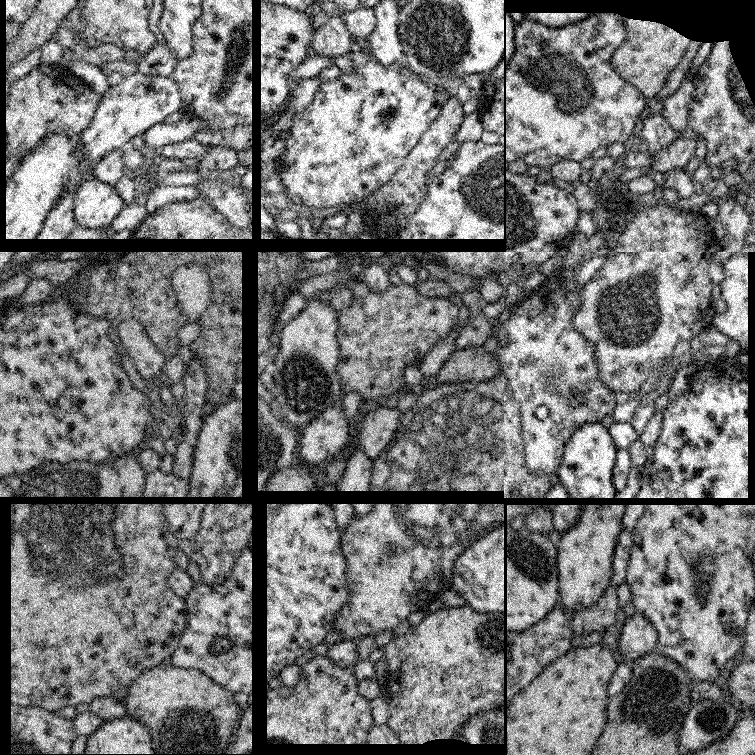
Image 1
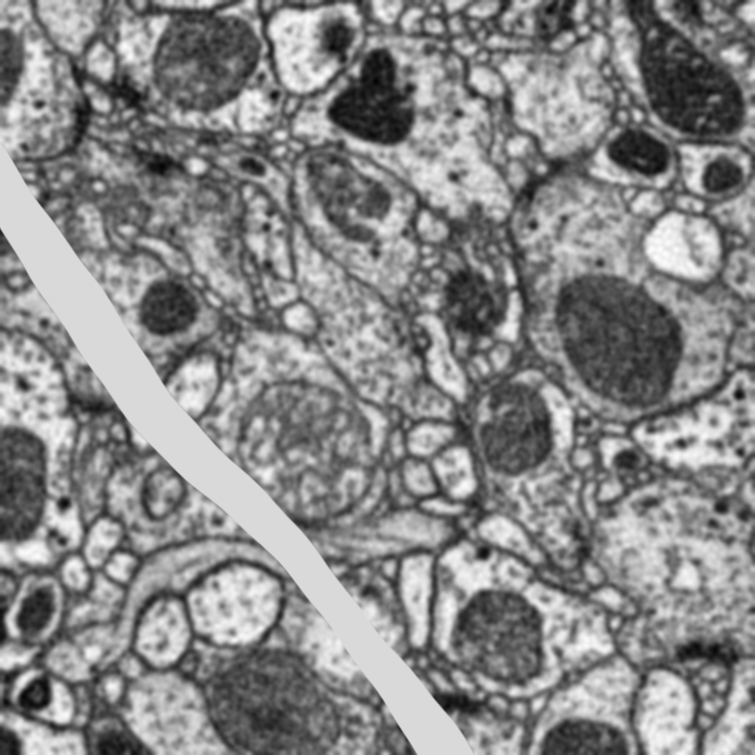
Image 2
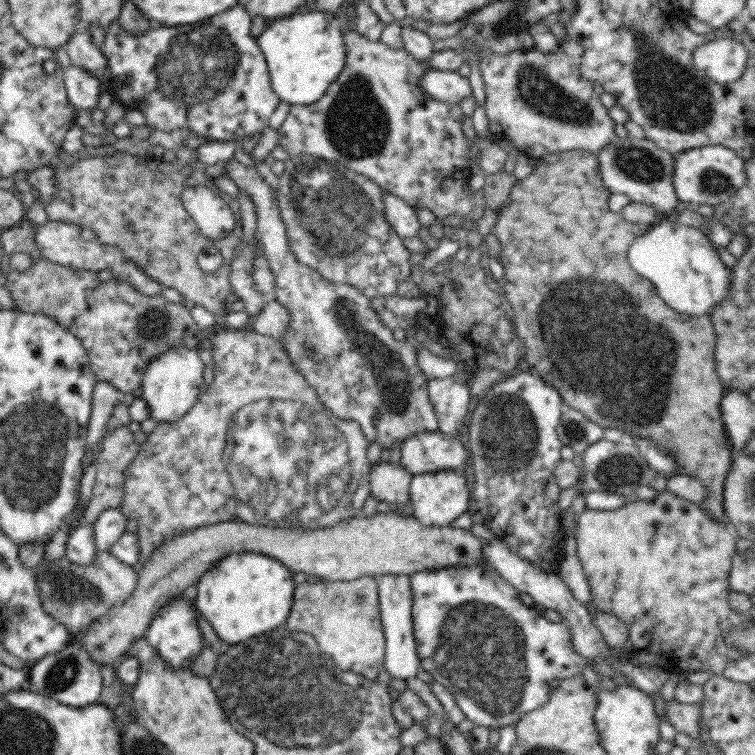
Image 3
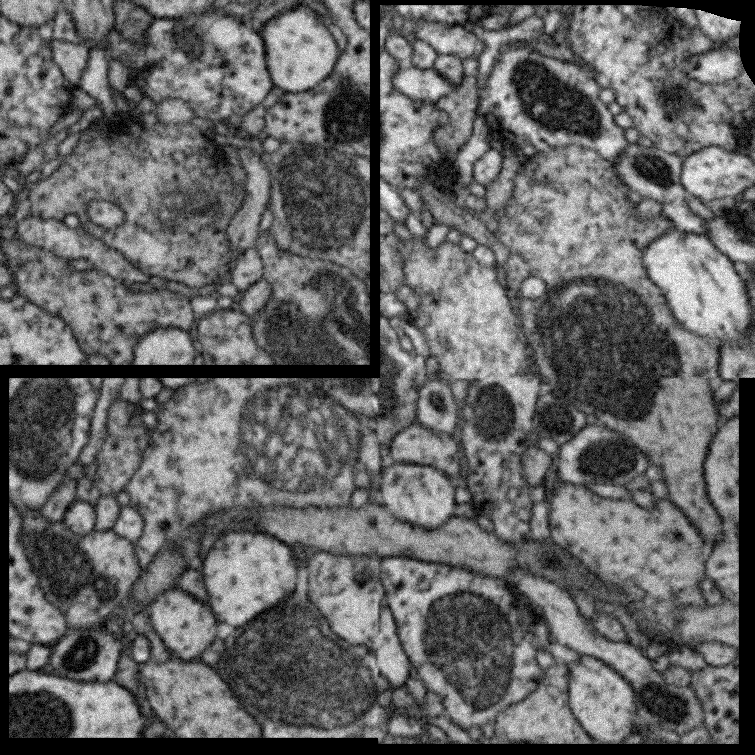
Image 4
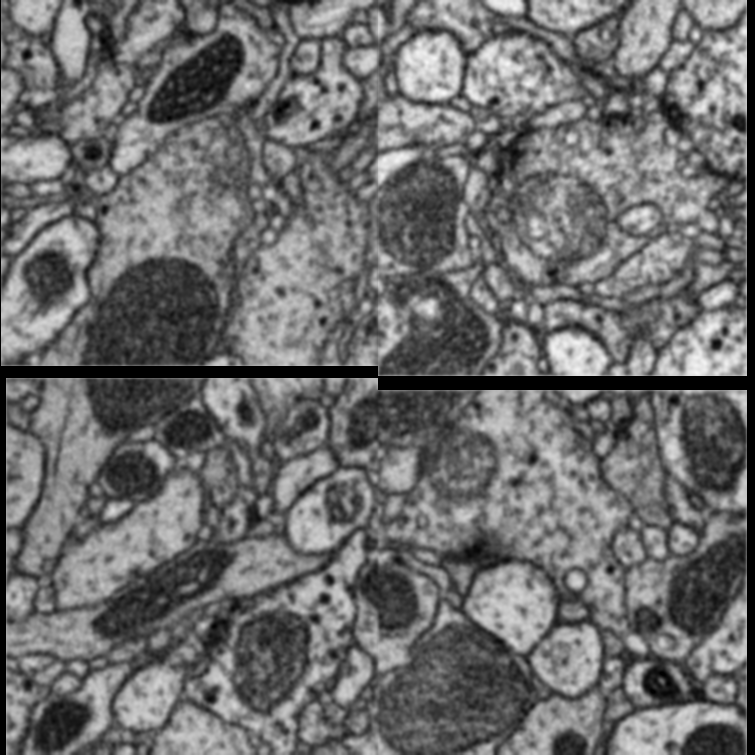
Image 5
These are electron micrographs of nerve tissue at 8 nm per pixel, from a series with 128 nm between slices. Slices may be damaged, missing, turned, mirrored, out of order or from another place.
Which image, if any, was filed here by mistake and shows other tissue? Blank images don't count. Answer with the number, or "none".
none

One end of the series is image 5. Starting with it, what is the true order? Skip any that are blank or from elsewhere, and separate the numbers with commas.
5, 4, 3, 2, 1

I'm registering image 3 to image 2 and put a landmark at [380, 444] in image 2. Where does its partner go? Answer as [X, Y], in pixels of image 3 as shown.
[364, 456]

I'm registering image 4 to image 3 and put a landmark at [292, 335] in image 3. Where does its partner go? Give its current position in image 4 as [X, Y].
[284, 322]

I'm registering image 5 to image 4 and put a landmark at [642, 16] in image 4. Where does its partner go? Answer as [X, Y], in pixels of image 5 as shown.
[114, 0]

